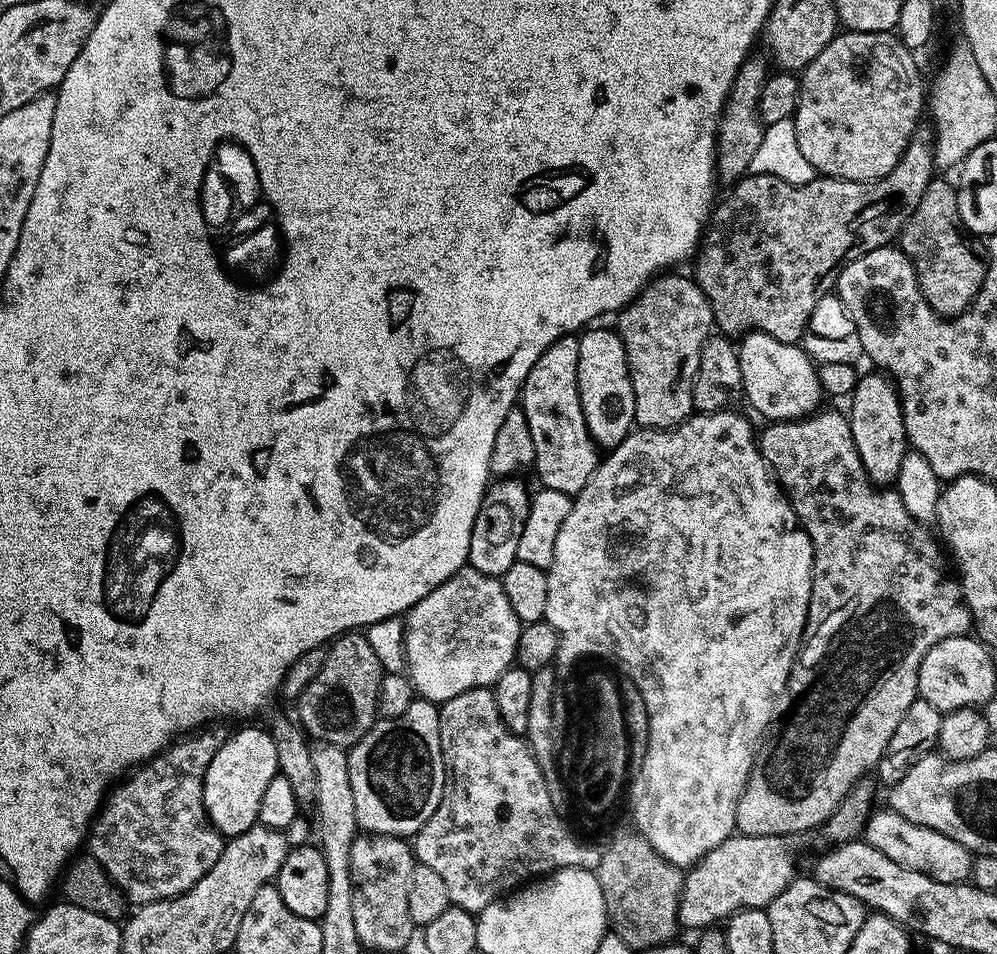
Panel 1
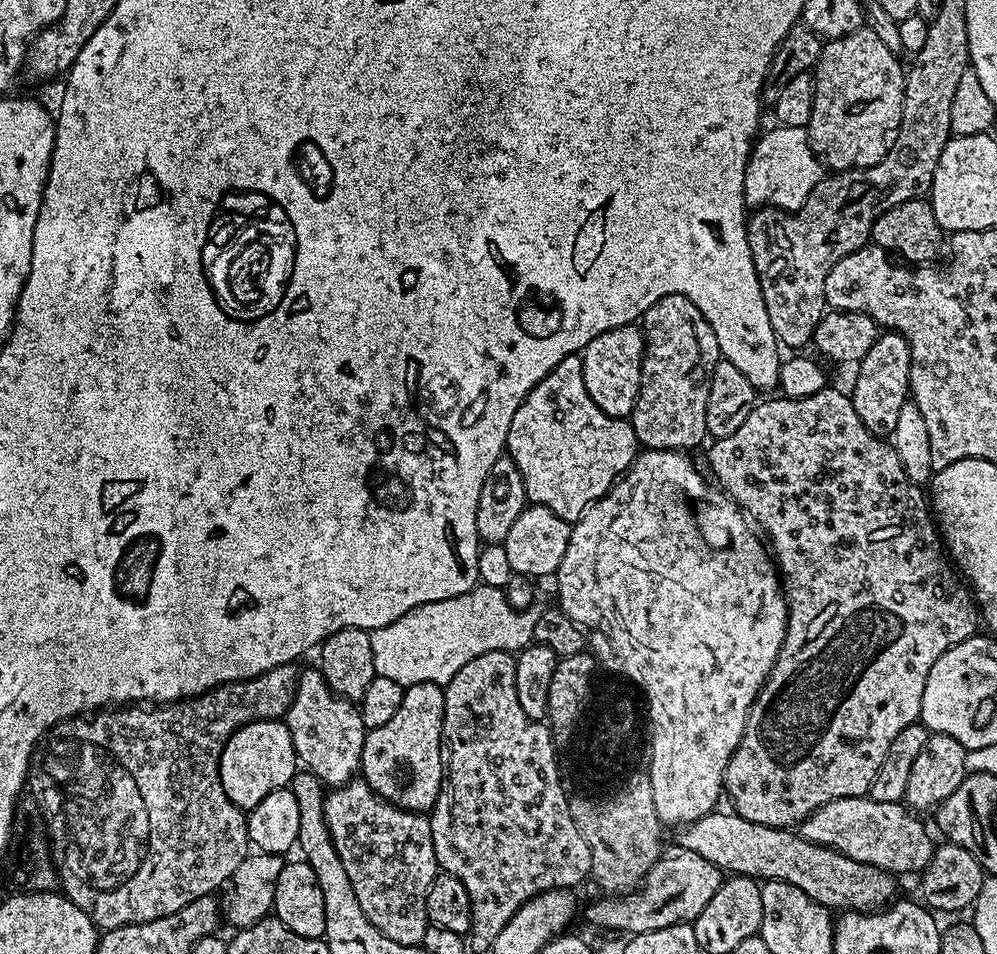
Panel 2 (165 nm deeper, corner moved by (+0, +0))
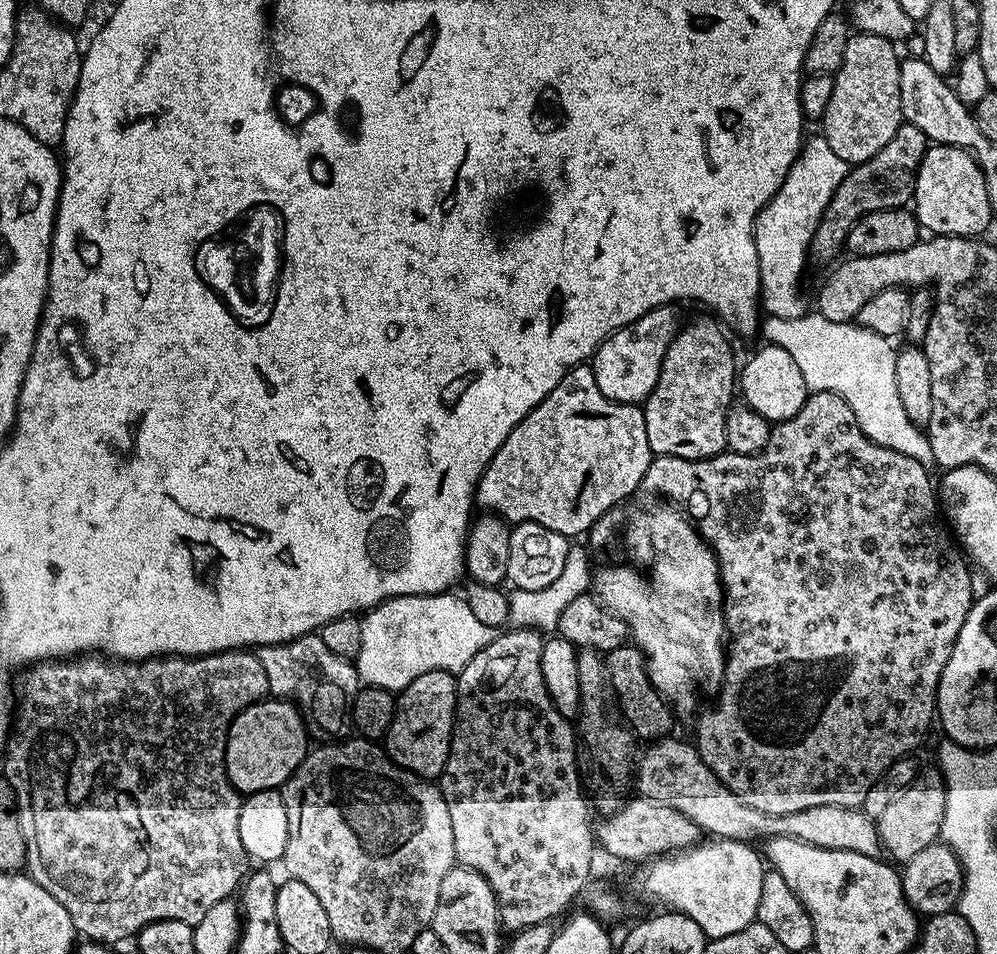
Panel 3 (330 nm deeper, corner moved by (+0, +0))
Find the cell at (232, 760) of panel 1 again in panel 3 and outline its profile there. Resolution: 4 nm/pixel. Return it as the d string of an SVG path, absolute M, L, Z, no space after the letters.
M265 698L251 704L232 720L224 755L228 780L241 794L279 789L304 761L309 748L304 721L295 704L279 698Z

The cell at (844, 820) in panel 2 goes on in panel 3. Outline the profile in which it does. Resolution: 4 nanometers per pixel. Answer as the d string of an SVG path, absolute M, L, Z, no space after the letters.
M660 738L644 752L644 757L639 757L634 768L634 788L641 796L654 798L654 802L662 802L665 806L674 806L690 822L700 827L701 833L712 838L722 840L743 840L745 842L763 842L772 836L794 838L798 842L806 842L810 846L822 846L826 850L854 850L854 854L866 854L879 857L882 849L880 838L876 833L876 825L870 817L860 808L843 808L842 806L814 806L810 810L798 810L794 814L762 814L762 810L754 810L754 806L746 806L738 794L734 794L725 784L716 777L714 770L702 762L695 743L673 738Z

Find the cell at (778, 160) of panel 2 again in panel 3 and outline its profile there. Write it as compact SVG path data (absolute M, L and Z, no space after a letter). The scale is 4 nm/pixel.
M822 134L811 135L774 198L756 216L753 232L755 249L758 250L760 303L767 315L798 318L807 313L808 308L800 292L800 278L808 263L817 226L849 167L844 159L830 149L830 144Z

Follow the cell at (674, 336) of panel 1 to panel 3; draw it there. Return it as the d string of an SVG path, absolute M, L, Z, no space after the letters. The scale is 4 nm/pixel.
M711 315L700 316L697 320L692 320L683 325L676 337L670 342L666 354L662 358L662 370L658 374L658 382L654 390L649 394L647 400L643 401L642 407L644 417L646 418L646 442L650 442L650 450L653 456L673 456L674 458L686 458L687 460L705 460L711 456L717 456L718 453L725 451L728 447L726 442L726 414L734 402L734 393L738 388L738 360L732 353L732 344L727 340L725 329Z

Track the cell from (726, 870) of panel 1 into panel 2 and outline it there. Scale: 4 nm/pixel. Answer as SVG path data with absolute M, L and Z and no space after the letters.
M676 850L673 856L661 855L660 860L654 865L639 885L630 892L623 894L604 894L596 900L584 916L592 924L600 928L609 928L609 933L635 934L662 930L662 926L675 924L692 924L706 910L706 902L720 889L722 873L718 866L706 862L706 858L699 857L693 852Z

